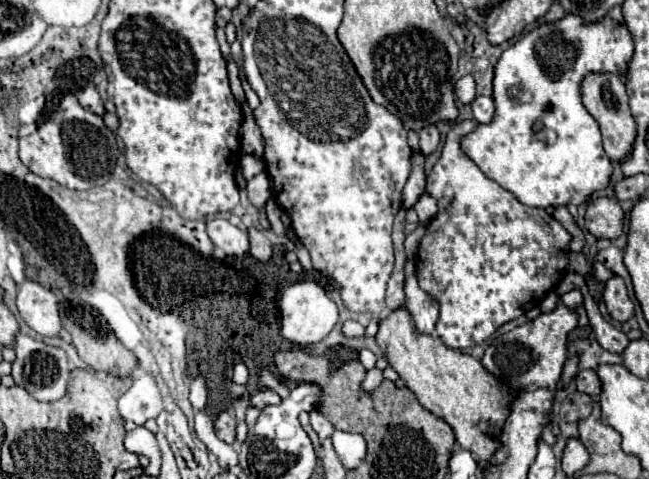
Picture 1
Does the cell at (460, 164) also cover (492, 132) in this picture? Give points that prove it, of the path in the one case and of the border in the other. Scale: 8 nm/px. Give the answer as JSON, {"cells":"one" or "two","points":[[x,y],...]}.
{"cells":"two","points":[[478,124],[474,131],[460,138],[463,153],[489,179],[496,181],[503,189],[512,193],[515,199],[531,207]]}

